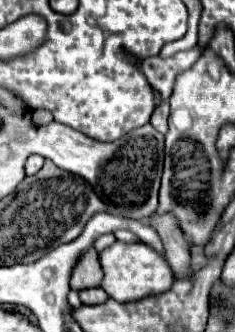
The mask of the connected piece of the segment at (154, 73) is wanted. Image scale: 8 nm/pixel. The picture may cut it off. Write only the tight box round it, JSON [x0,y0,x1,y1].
[143,46,199,100]

